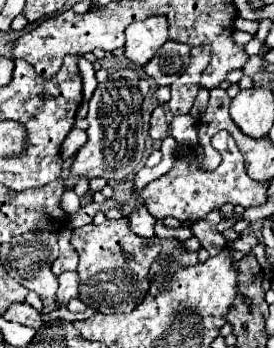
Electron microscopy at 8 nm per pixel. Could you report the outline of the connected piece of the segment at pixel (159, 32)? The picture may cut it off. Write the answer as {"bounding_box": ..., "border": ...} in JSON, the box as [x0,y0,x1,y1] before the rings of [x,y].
{"bounding_box":[125,16,167,66],"border":[[[151,16],[143,22],[129,24],[125,30],[125,58],[145,66],[147,60],[167,42],[167,20],[163,16]]]}

